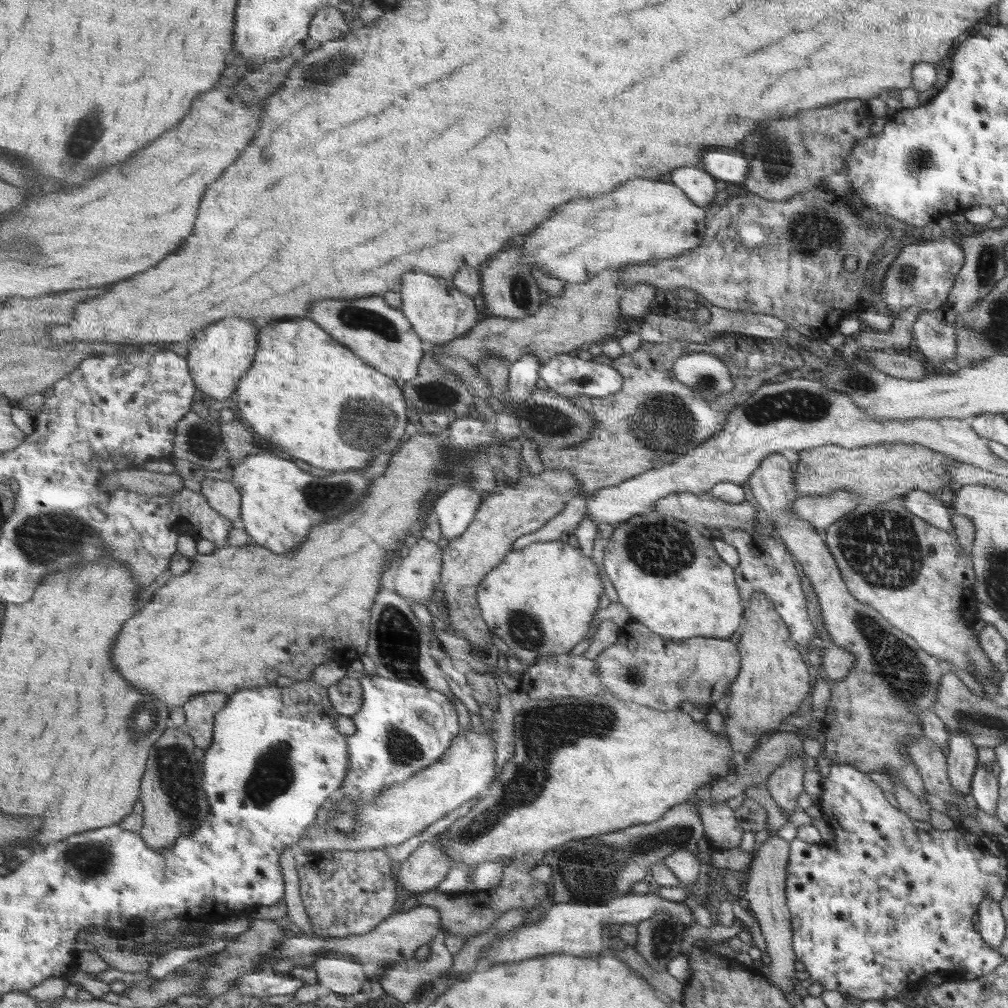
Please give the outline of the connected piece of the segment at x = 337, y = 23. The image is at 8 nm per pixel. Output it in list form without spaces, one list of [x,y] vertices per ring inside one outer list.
[[[335,6],[321,8],[310,23],[310,38],[325,43],[345,36],[351,29],[344,19],[344,13]]]

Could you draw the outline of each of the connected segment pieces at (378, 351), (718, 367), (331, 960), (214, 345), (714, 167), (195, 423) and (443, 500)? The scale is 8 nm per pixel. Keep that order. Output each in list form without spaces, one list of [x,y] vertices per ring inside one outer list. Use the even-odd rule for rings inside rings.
[[[380,296],[358,298],[358,300],[320,300],[314,304],[314,312],[309,319],[322,324],[330,336],[338,336],[346,348],[354,348],[358,356],[370,366],[404,381],[412,381],[420,370],[420,360],[424,358],[425,342],[414,332],[413,325],[401,309],[387,305]]]
[[[704,352],[682,354],[674,363],[675,379],[694,392],[699,392],[706,402],[733,390],[733,377],[727,366],[713,354]]]
[[[327,954],[313,962],[317,972],[317,986],[326,992],[340,995],[368,992],[370,976],[366,976],[366,964],[340,954]]]
[[[230,318],[222,324],[208,328],[204,340],[197,340],[189,349],[189,365],[197,387],[208,402],[222,400],[227,405],[233,404],[232,394],[241,386],[257,354],[258,328],[242,318]]]
[[[724,149],[706,152],[706,158],[700,158],[702,170],[714,179],[728,183],[742,183],[748,175],[748,160],[740,150]]]
[[[192,411],[180,421],[174,456],[190,460],[204,470],[223,470],[230,467],[230,453],[224,447],[222,422],[210,423]]]
[[[465,482],[455,484],[443,492],[435,500],[432,510],[438,516],[441,536],[450,542],[463,534],[471,525],[481,501],[476,487]]]

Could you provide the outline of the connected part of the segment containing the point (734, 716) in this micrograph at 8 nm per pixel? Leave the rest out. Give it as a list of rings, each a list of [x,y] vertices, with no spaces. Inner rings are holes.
[[[757,592],[752,596],[746,608],[746,625],[744,625],[741,640],[737,645],[738,652],[741,654],[742,666],[740,674],[729,690],[728,717],[727,720],[724,720],[723,725],[730,748],[733,748],[733,752],[737,752],[739,759],[746,759],[757,748],[763,734],[774,732],[788,714],[799,710],[798,706],[810,692],[808,668],[800,652],[794,648],[796,642],[790,642],[790,631],[787,626],[784,626],[784,621],[776,612],[774,602],[763,592]]]

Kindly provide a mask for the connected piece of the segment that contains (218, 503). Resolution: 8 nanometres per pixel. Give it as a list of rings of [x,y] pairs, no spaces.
[[[205,477],[201,483],[201,492],[218,512],[241,524],[243,496],[241,489],[231,480]]]

